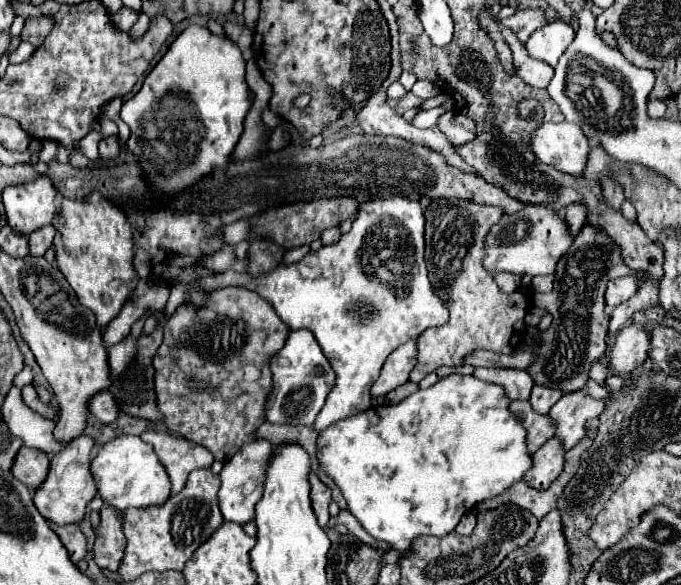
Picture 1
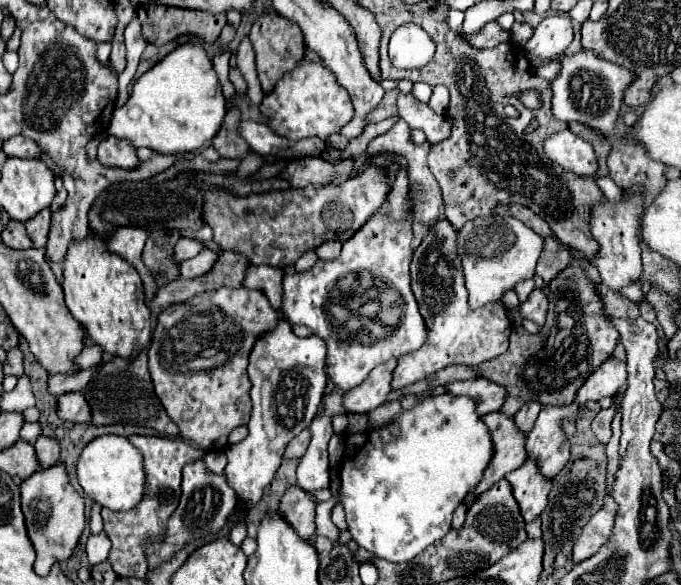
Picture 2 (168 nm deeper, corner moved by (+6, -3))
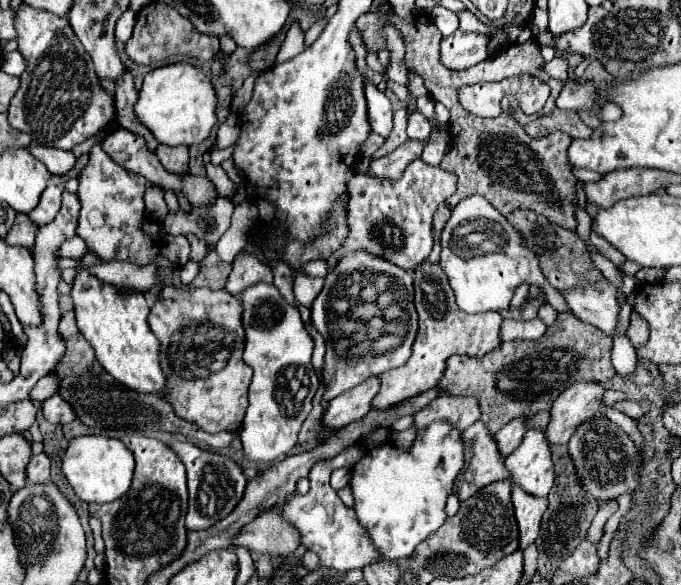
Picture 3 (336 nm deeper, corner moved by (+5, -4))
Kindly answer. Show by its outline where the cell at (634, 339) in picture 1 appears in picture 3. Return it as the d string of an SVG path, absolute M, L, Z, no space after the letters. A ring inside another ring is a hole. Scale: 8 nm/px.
M581 381L577 385L569 385L569 389L565 389L565 393L553 401L549 411L551 419L545 429L545 439L549 445L569 443L575 427L597 415L603 393L605 389L599 383Z

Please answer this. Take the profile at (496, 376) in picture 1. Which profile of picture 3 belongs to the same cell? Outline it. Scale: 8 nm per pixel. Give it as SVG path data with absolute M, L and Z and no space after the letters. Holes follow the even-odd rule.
M437 397L431 405L427 405L425 409L421 409L419 413L415 413L413 425L415 429L423 429L429 427L433 421L447 421L453 423L455 429L463 431L469 425L473 425L479 419L481 411L477 407L477 399L475 397Z

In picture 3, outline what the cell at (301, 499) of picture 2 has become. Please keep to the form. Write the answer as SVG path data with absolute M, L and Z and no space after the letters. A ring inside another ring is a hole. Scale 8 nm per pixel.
M269 509L241 529L231 541L233 547L245 547L257 555L289 557L299 547L299 533L293 525L281 521L277 509Z

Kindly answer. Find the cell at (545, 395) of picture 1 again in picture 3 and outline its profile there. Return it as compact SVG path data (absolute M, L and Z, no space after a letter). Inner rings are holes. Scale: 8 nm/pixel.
M523 419L511 421L509 425L505 425L501 431L495 433L495 441L497 441L497 449L501 453L501 457L509 457L517 445L521 445L521 439L525 435L525 425Z

